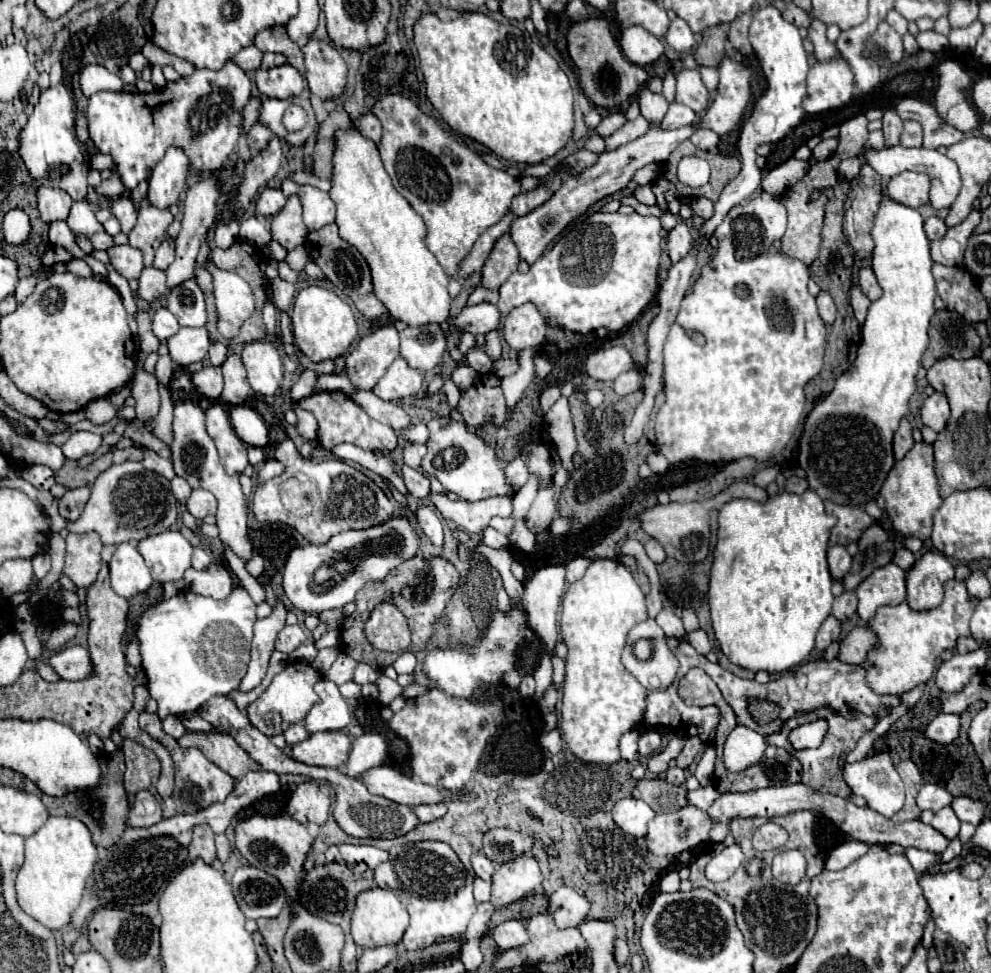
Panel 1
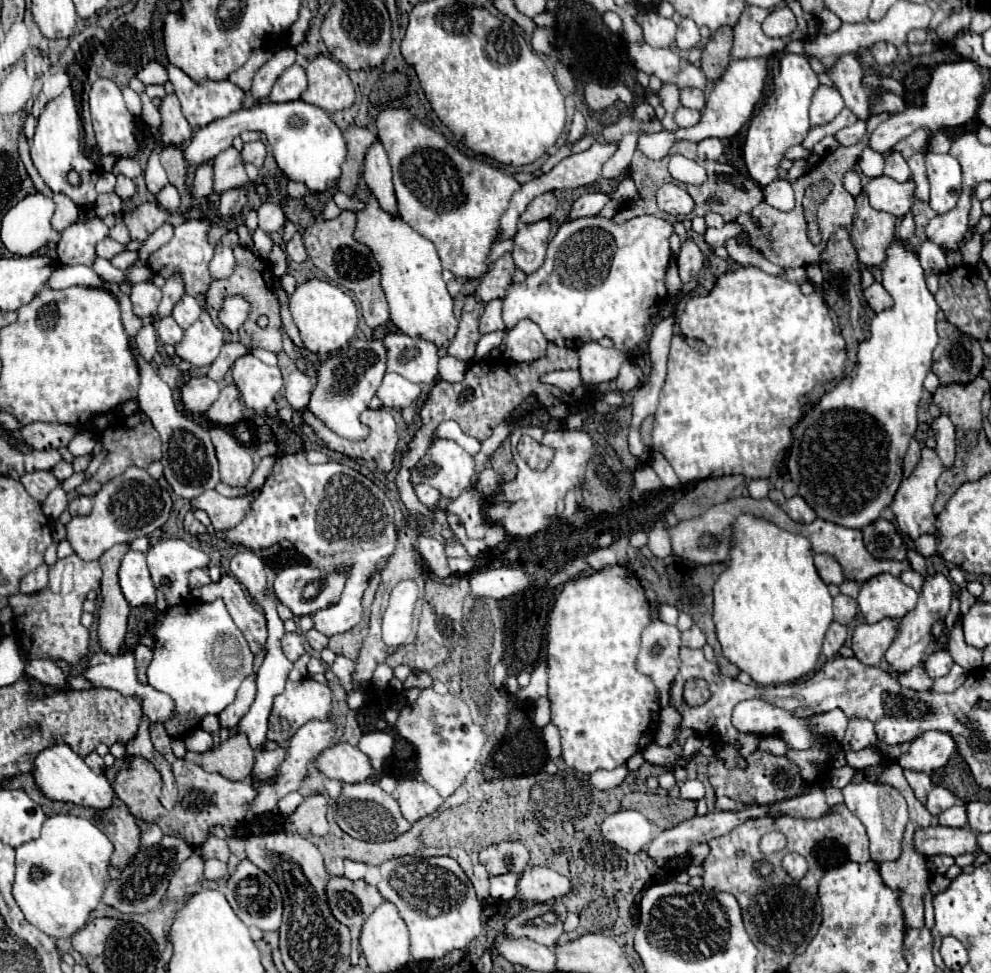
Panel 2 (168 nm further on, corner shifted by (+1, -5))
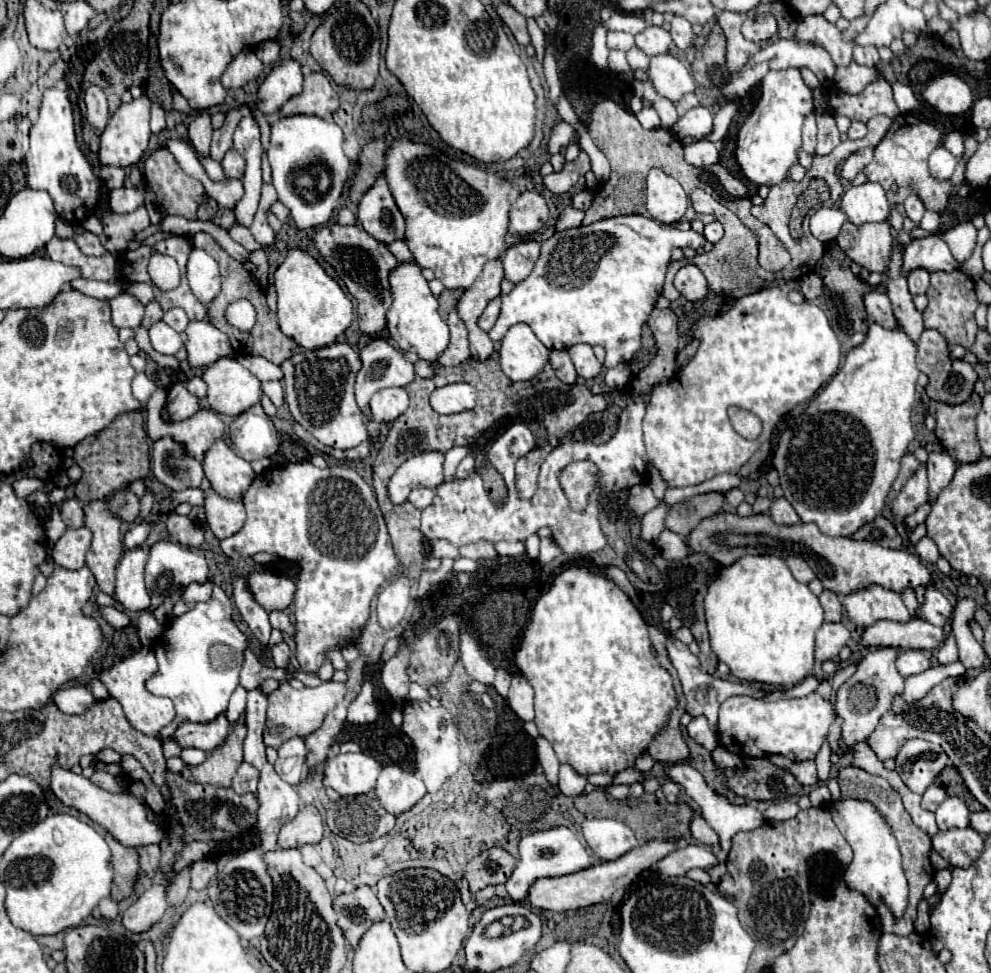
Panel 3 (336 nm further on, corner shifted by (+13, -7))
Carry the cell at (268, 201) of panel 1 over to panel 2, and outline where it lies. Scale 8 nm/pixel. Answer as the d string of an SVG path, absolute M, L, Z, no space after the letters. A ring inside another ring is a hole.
M269 202L261 204L261 208L257 210L257 216L259 216L259 228L265 230L267 234L277 232L285 222L285 214L281 212L281 208Z

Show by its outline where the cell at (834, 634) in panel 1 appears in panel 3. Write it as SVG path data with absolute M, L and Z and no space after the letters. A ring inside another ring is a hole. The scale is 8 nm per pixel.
M839 622L839 624L823 624L817 630L817 648L815 648L815 658L819 662L833 660L837 658L839 650L849 644L849 630Z

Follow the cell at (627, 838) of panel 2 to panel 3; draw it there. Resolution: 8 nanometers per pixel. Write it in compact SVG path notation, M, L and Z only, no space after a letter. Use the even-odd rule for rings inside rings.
M585 818L581 822L581 828L583 828L583 836L589 848L603 862L617 860L619 856L627 854L631 848L639 846L631 828L617 820L607 820L607 818L587 820Z

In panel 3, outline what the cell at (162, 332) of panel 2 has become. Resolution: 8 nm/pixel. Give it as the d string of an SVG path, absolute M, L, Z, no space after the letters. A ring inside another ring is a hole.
M157 322L149 328L149 338L151 338L151 346L161 352L161 354L175 354L181 346L183 346L183 338L181 334L177 334L171 326L167 326L165 322Z

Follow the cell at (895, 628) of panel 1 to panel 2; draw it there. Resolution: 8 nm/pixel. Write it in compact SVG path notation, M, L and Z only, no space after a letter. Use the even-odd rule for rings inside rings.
M921 664L915 666L915 668L911 668L907 674L895 674L895 670L891 670L891 666L889 666L889 674L893 678L897 678L901 686L911 688L911 690L919 690L919 692L931 690L931 684L933 684L933 680L929 678L929 674L923 670Z

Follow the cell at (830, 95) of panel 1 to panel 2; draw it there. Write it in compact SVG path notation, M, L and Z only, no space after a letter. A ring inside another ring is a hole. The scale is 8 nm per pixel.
M821 84L817 88L817 92L813 94L813 100L811 100L811 110L809 110L811 124L823 126L823 124L831 122L843 110L843 106L845 106L843 98L833 86Z

